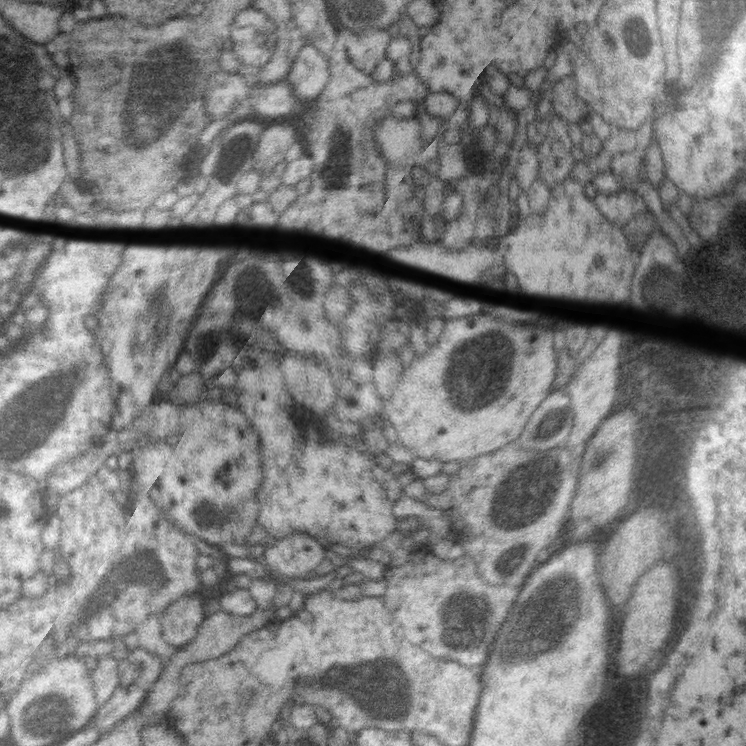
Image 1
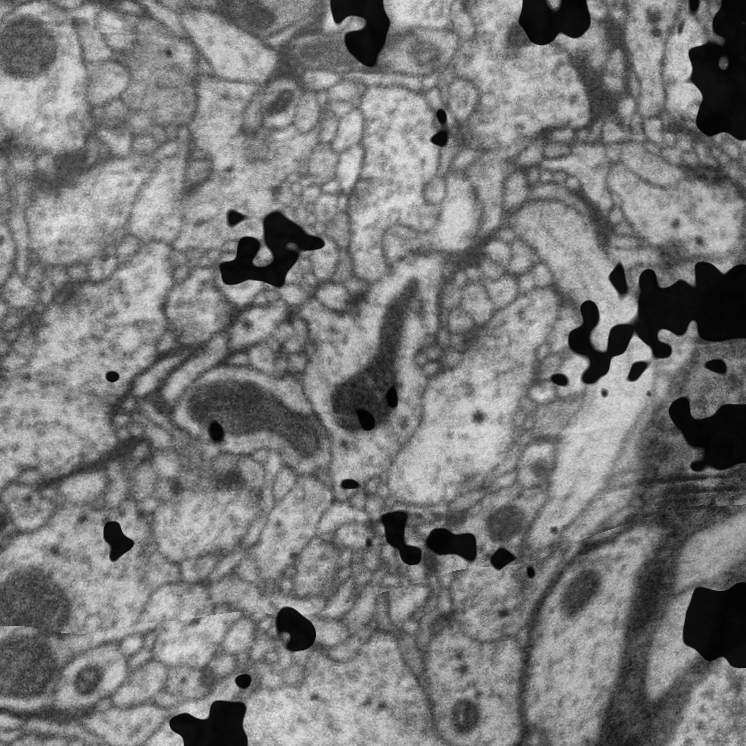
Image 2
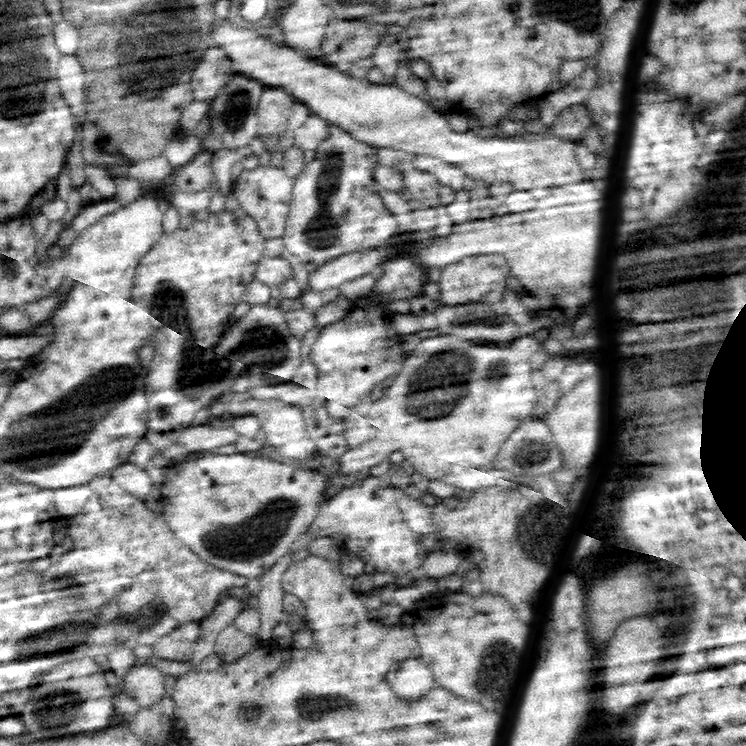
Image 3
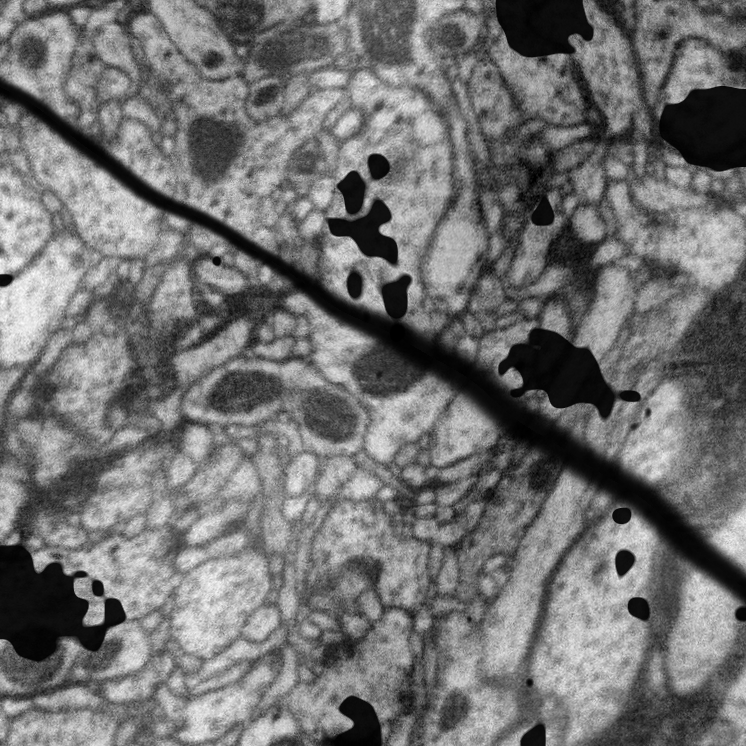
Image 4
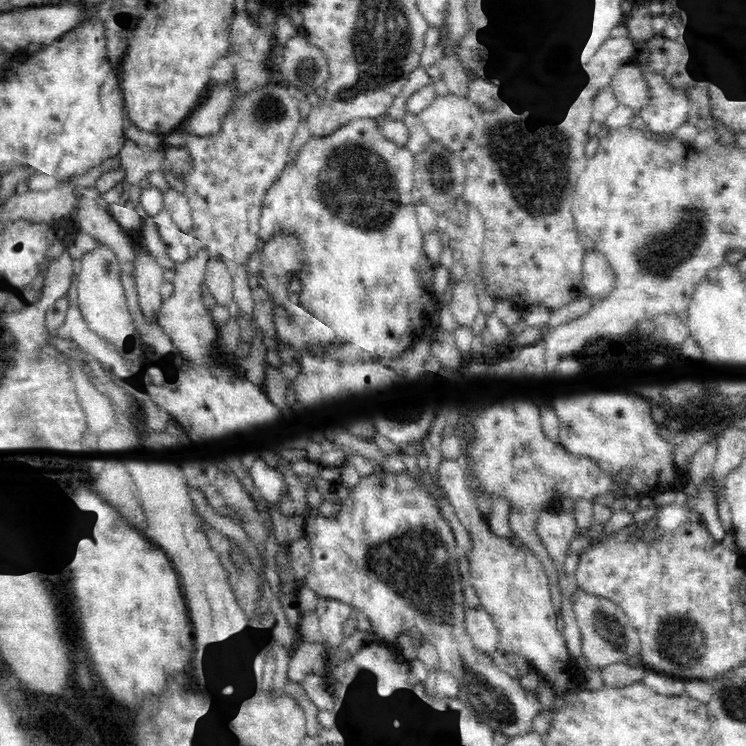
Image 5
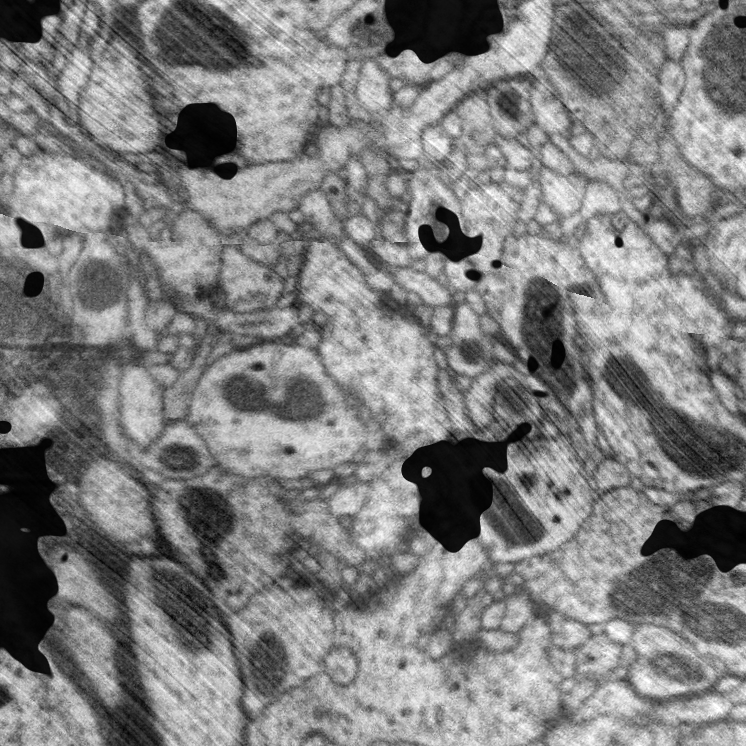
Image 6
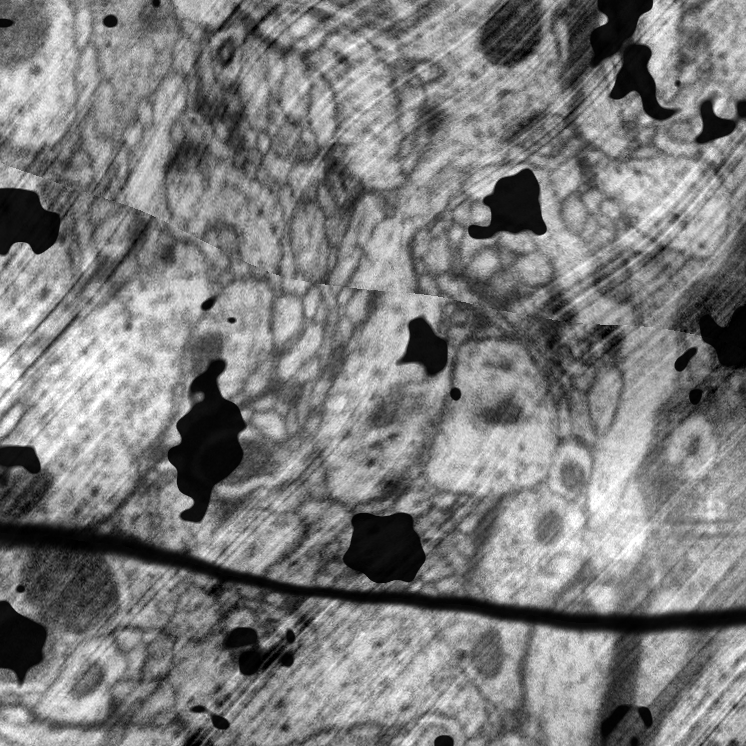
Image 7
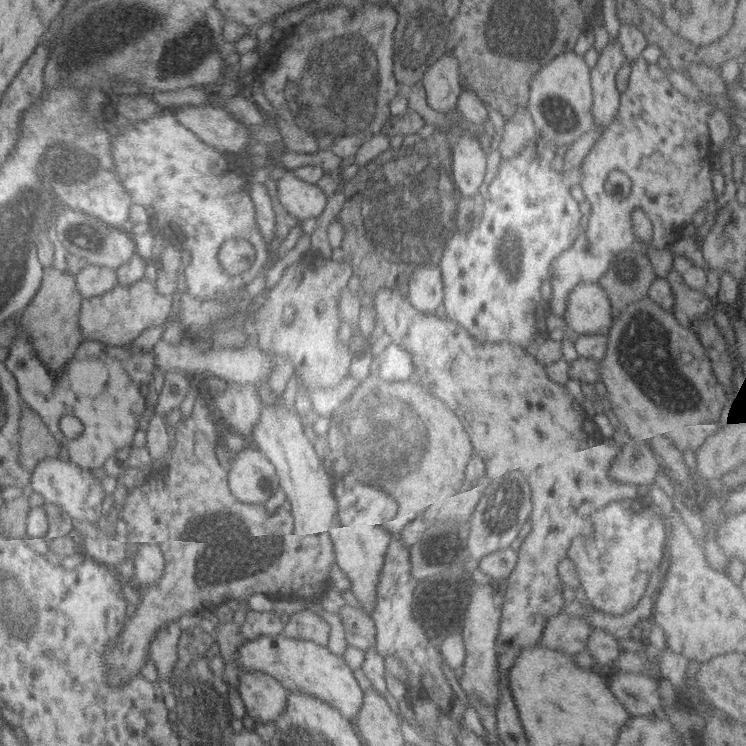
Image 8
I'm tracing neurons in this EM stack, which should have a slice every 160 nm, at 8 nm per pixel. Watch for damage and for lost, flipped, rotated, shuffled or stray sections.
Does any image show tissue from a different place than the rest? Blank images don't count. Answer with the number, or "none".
8

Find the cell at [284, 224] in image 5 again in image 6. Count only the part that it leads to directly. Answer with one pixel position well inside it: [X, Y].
[371, 91]

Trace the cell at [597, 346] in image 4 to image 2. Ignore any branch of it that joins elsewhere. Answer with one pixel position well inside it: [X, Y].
[576, 371]

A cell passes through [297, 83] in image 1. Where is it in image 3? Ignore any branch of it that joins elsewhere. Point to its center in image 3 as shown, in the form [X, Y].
[305, 22]

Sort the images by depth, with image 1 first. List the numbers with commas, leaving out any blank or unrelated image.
1, 3, 6, 7, 2, 4, 5

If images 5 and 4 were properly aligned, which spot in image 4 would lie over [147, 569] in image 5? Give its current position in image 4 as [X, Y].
[590, 571]

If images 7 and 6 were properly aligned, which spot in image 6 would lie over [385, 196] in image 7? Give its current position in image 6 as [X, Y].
[355, 219]

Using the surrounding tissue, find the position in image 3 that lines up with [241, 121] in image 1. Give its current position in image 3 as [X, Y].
[233, 81]

